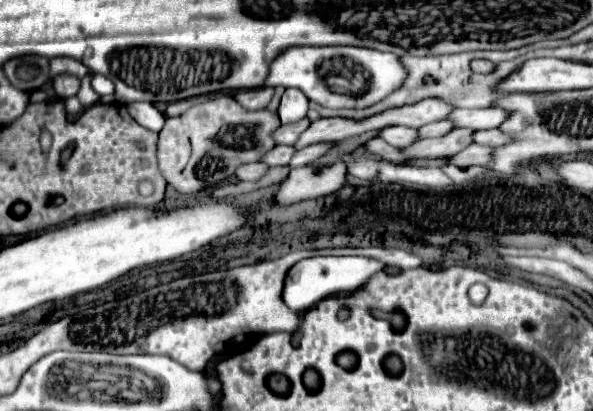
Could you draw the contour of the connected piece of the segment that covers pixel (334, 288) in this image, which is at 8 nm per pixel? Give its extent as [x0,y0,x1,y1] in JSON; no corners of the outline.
[282,257,384,311]

